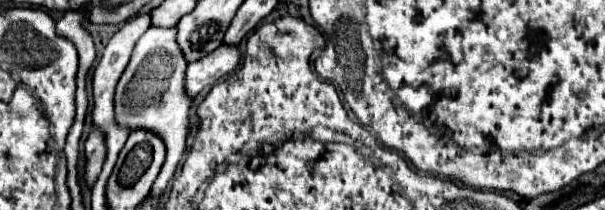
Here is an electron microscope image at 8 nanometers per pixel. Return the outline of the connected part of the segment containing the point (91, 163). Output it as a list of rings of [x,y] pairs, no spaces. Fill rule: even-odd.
[[[94,129],[88,135],[86,143],[84,143],[84,151],[86,151],[86,181],[88,181],[90,187],[96,181],[96,177],[100,175],[104,159],[106,159],[106,143],[104,143],[102,137],[104,135],[98,129]]]

